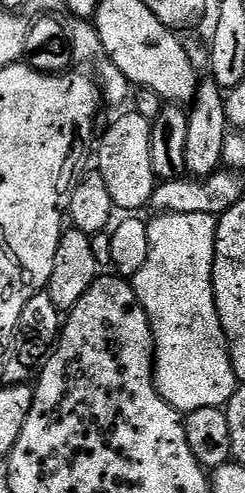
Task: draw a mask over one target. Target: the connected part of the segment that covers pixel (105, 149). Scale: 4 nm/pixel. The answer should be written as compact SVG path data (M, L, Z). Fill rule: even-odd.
M127 110L102 136L102 145L98 148L96 170L108 185L108 194L112 194L115 209L123 213L134 214L149 205L154 193L156 177L152 170L152 142L150 141L151 121L140 118L140 114Z

